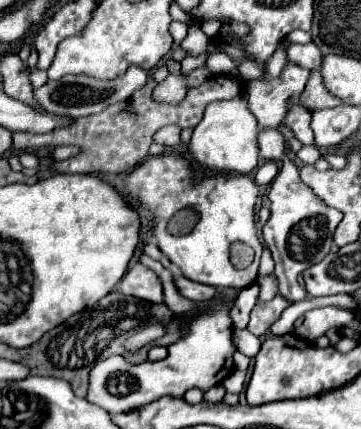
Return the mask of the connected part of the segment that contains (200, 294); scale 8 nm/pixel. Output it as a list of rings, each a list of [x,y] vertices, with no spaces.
[[[176,276],[176,286],[180,290],[182,296],[194,300],[194,302],[210,302],[214,296],[216,296],[216,288],[214,286],[206,286],[206,284],[198,284],[198,282],[192,282],[184,276]]]

